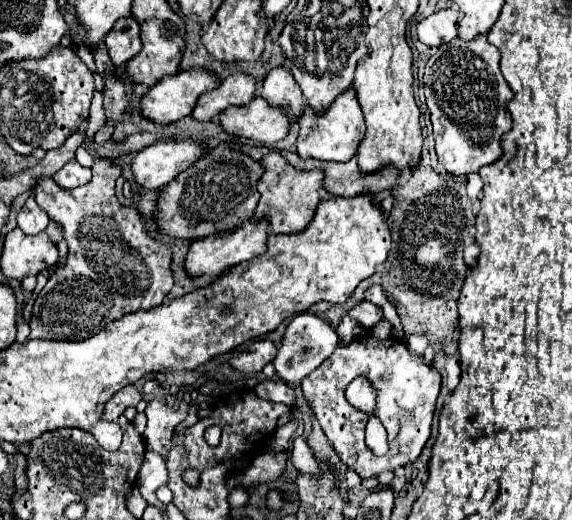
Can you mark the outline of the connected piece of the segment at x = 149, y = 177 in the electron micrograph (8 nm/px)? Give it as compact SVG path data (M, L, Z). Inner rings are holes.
M174 140L174 142L156 142L132 158L132 176L134 182L144 190L162 190L172 182L180 172L190 168L200 156L202 146L198 140Z

